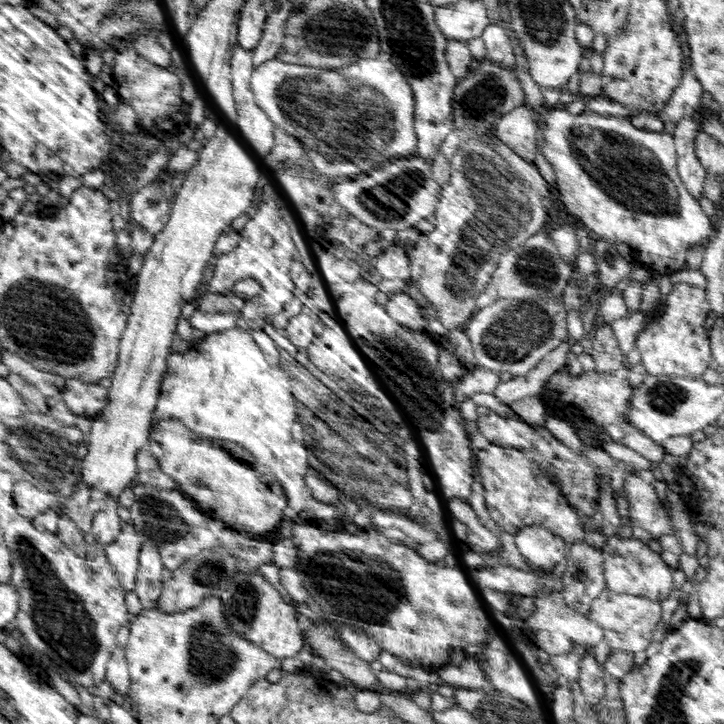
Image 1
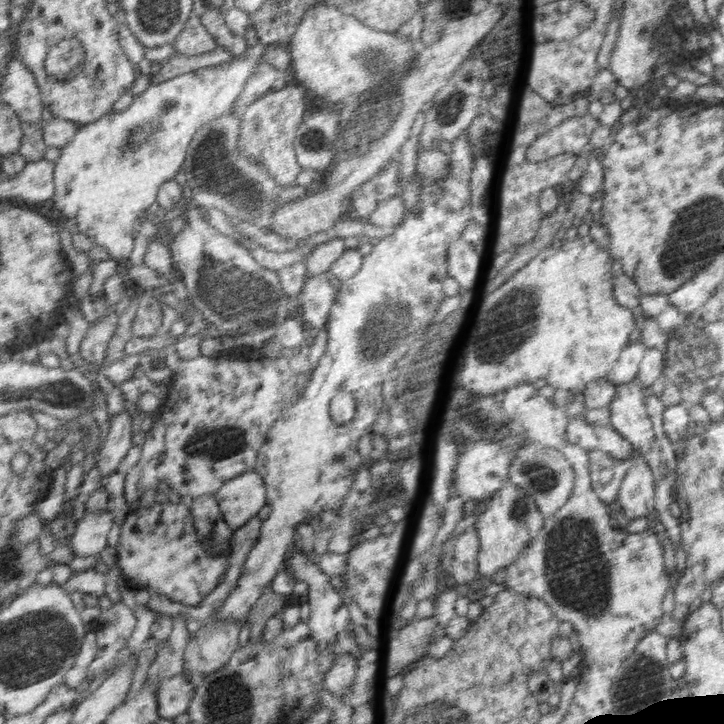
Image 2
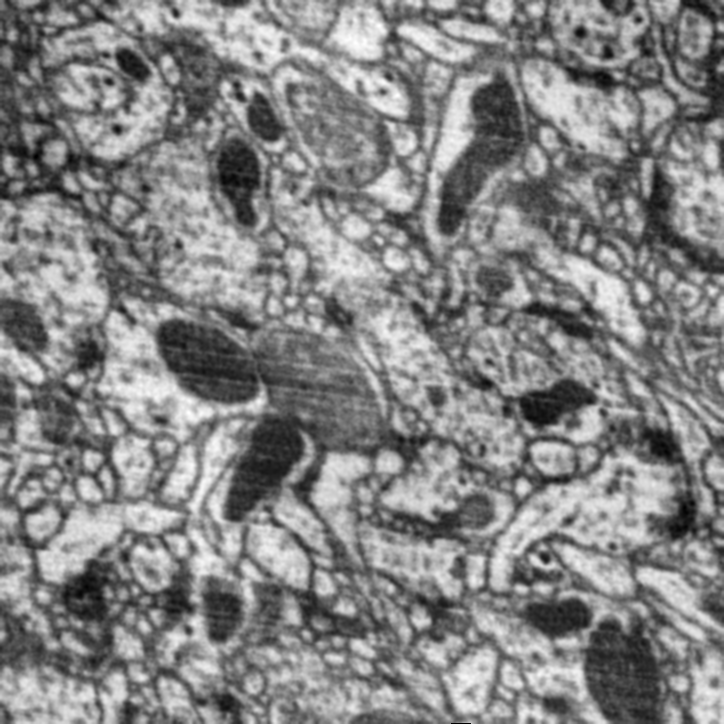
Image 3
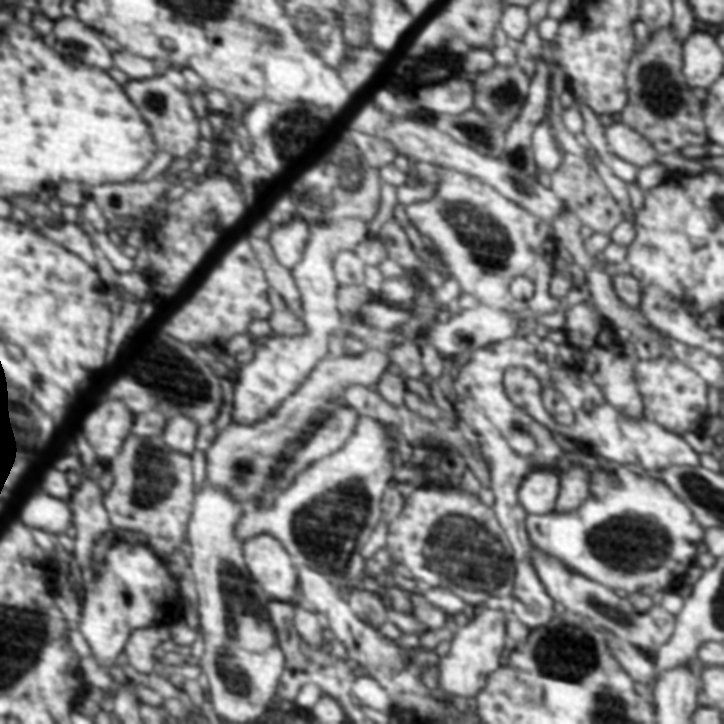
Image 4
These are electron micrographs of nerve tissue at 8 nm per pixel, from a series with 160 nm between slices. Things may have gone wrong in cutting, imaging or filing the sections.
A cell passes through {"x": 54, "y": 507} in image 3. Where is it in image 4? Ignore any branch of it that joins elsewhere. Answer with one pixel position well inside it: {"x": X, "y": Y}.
{"x": 52, "y": 515}

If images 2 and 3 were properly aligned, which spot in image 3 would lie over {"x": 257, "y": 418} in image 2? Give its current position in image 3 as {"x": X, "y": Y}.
{"x": 517, "y": 392}

